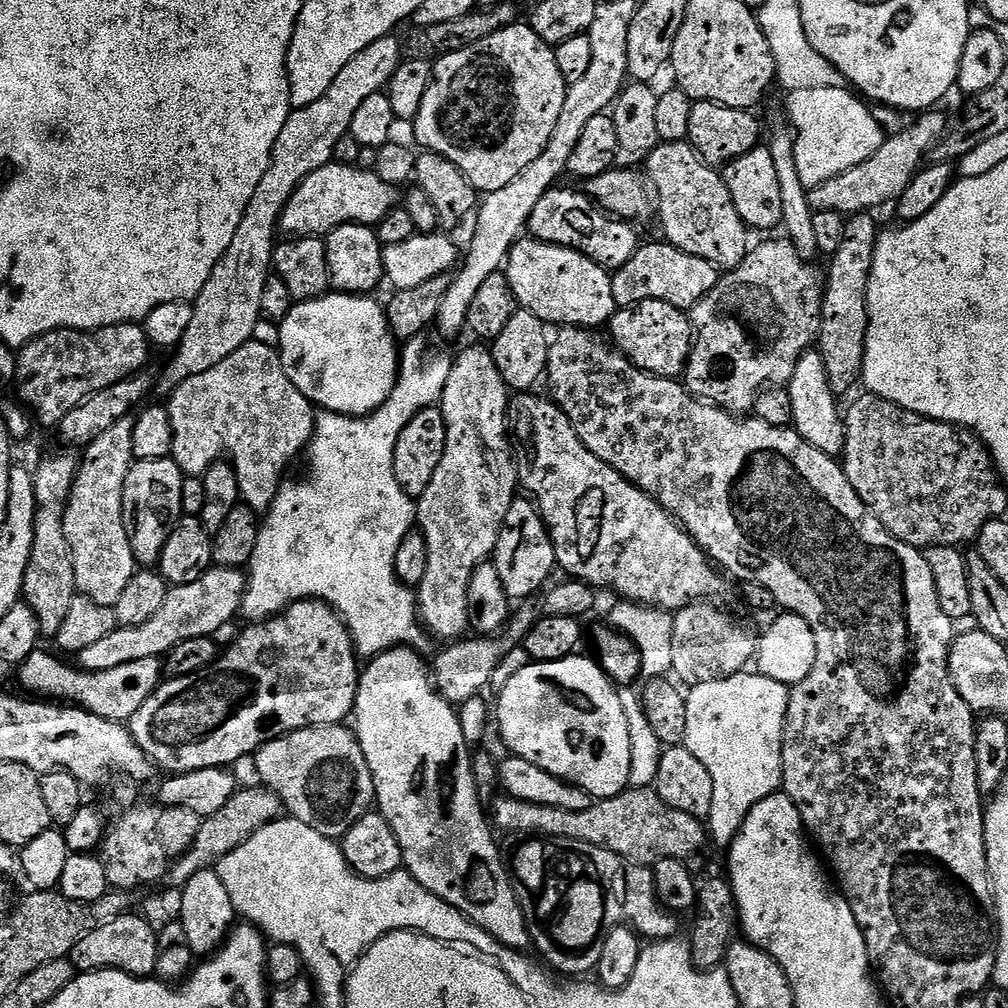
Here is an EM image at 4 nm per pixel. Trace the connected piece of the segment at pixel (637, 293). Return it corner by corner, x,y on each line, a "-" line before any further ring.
667,242
660,244
641,243
640,248
626,262
626,266
615,269
611,273
614,302
617,309
629,308
638,302
657,300
670,302
670,306
690,310
714,290
721,273
706,258
694,258
694,254
686,254
686,250
678,250

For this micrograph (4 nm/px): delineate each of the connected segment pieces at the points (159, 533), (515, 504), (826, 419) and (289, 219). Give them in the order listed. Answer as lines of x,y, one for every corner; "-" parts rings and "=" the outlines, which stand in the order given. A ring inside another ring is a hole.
171,458
136,460
128,472
124,487
124,518
129,525
134,526
135,535
138,537
138,560
141,565
152,566
159,561
162,546
166,546
166,538
170,538
172,528
180,521
182,482
185,478
=
517,498
512,501
510,510
506,510
504,525
496,543
494,567
496,577
502,582
508,599
512,602
524,600
527,596
535,597
549,583
548,575
557,571
556,555
548,536
548,527
544,525
544,519
540,517
540,512
531,499
=
818,351
805,352
804,357
794,366
794,374
789,378
786,387
790,394
792,424
799,436
806,438
812,448
822,450
822,454
839,457
844,451
844,417
842,408
836,405
838,396
831,390
=
335,162
314,170
314,174
294,190
290,202
280,215
279,231
292,238
302,236
327,237
338,226
343,224
367,224
375,226
391,208
397,207
397,185
382,182
373,170
367,172
355,164
337,164

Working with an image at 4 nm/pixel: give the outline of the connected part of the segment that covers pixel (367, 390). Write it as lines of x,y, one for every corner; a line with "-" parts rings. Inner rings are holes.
329,291
316,300
293,303
290,314
278,326
280,344
278,351
286,378
302,390
304,397
317,409
337,412
343,416
369,416
394,390
400,366
398,341
388,324
388,314
383,303
372,300
371,295
350,296
347,292

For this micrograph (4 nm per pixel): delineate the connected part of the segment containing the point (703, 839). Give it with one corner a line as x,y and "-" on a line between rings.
629,786
614,798
596,800
586,810
558,810
556,806
538,806
500,794
491,801
490,820
504,834
586,842
610,850
631,864
645,866
656,864
662,858
678,858
689,868
699,870
704,864
704,847
710,844
703,819
668,806
652,788

